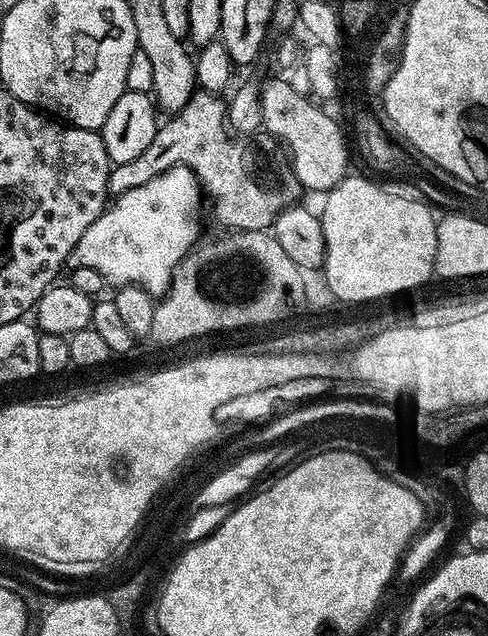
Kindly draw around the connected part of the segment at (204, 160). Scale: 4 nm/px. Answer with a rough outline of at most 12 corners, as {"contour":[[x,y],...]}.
{"contour":[[197,89],[113,196],[188,167],[224,229],[267,231],[302,188],[272,137],[233,137]]}

